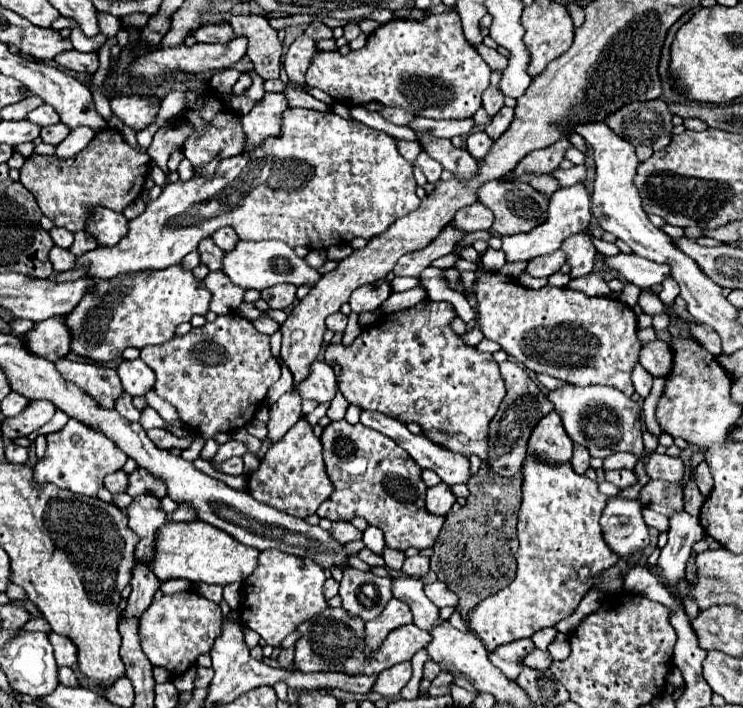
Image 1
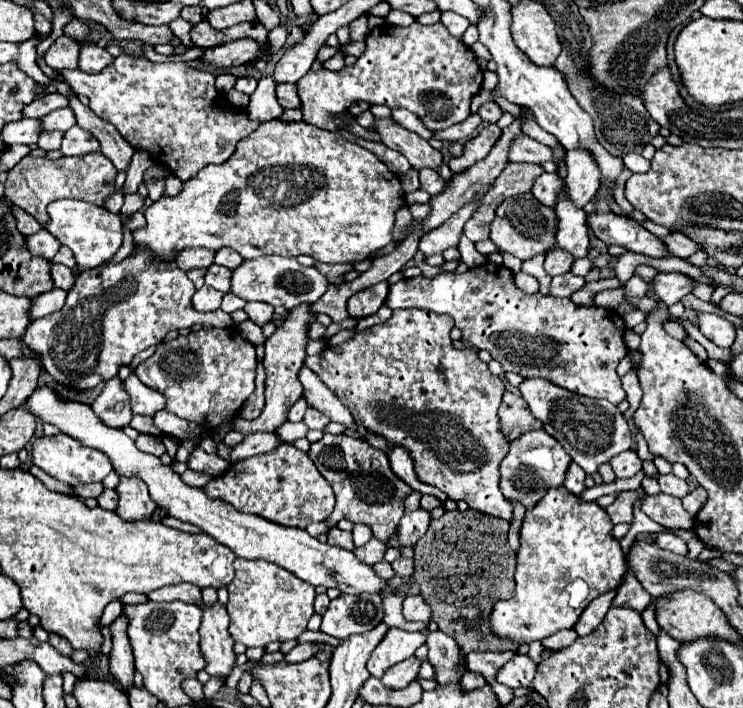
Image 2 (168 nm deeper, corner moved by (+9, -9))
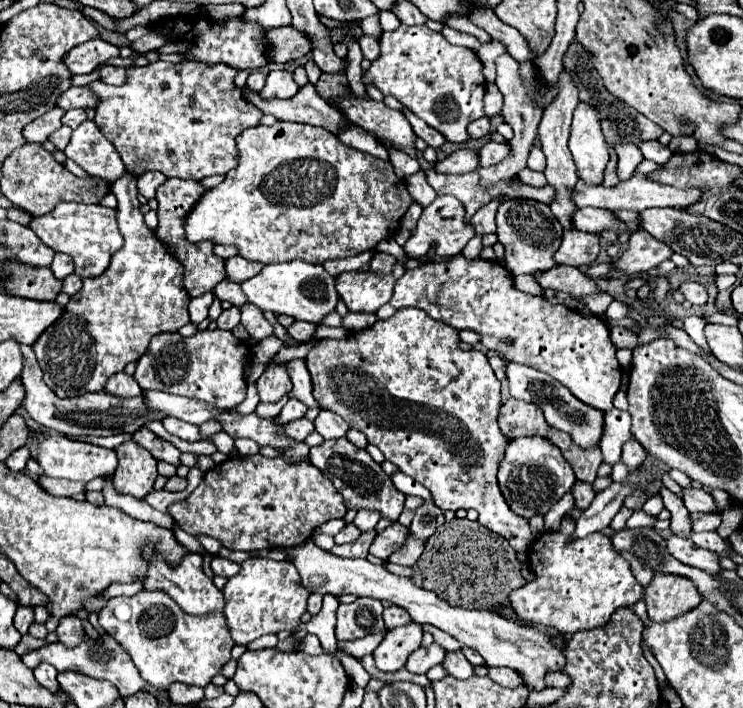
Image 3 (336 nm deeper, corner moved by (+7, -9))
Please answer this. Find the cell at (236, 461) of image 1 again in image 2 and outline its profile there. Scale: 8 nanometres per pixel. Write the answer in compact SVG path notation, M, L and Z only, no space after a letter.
M186 470L180 474L180 478L184 478L184 482L188 482L188 486L200 486L204 488L210 480L208 474L202 474L202 472L194 472L194 470Z

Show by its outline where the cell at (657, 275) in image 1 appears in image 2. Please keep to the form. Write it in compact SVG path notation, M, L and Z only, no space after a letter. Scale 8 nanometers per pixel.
M660 272L654 278L652 288L654 288L656 296L662 302L666 302L666 306L676 304L682 296L686 296L686 294L690 294L694 290L688 276L684 276L684 274L664 274L664 272Z

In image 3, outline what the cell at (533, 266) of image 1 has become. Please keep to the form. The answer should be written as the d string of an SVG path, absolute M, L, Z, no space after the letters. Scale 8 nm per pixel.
M570 230L564 232L564 240L554 254L558 266L584 266L592 264L600 250L600 238L594 234Z

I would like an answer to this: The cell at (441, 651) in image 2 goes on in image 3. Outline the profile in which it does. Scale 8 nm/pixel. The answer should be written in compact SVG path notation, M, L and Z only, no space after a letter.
M460 650L456 652L446 652L446 658L442 662L442 666L446 668L446 672L458 680L466 680L474 674L474 666L470 666L470 662L466 662L464 654Z

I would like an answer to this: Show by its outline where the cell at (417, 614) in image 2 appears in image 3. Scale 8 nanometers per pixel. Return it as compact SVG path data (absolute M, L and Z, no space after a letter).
M390 604L388 608L384 608L382 616L384 616L384 622L386 622L388 630L396 628L396 626L406 626L406 624L412 622L410 614L406 610L402 610L400 606L394 606L394 604Z

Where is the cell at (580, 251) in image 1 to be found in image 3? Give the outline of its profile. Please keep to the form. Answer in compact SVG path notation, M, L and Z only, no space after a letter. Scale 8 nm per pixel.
M562 72L560 78L558 78L558 102L554 102L554 106L550 106L550 110L544 110L544 116L542 116L540 126L538 126L538 138L542 142L542 152L546 154L546 160L548 160L544 174L546 174L548 184L556 190L556 196L550 202L550 208L552 208L552 214L558 218L558 222L562 224L564 230L574 230L572 216L578 210L578 206L572 200L572 192L574 192L574 186L578 182L578 176L576 176L576 166L574 166L572 154L568 150L568 134L570 134L572 112L578 106L578 102L580 102L578 90L574 90L572 78L566 72Z

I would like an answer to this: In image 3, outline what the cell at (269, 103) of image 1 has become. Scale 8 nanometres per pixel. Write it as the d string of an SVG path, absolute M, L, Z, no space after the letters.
M270 72L266 78L264 88L258 92L260 98L270 100L270 98L290 98L292 94L298 92L298 84L292 78L292 72Z

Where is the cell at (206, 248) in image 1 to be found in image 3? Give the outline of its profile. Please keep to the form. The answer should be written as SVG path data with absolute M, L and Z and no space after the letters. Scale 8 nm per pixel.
M222 280L216 288L214 288L214 294L220 298L220 300L228 300L230 304L234 306L242 306L246 302L246 296L242 294L240 290L240 284L234 284L230 280Z

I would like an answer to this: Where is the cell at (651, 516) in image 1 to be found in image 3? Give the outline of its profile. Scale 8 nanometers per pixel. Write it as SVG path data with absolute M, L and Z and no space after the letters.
M670 536L666 540L666 546L668 546L668 552L678 558L680 562L688 564L688 566L694 566L694 568L702 568L710 574L718 574L722 568L718 566L718 554L716 552L710 552L710 550L704 550L704 548L698 548L696 544L692 544L690 540L684 540L680 536Z

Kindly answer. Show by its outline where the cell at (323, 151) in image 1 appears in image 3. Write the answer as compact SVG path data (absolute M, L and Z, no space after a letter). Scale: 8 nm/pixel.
M280 122L274 126L260 124L254 126L254 130L244 130L236 144L236 168L226 172L224 182L216 188L206 190L184 216L188 242L212 240L216 244L232 244L238 248L242 258L262 264L288 262L294 258L322 264L324 260L342 260L376 248L378 242L390 238L400 226L400 214L404 214L406 208L402 202L417 203L410 196L404 181L396 176L392 180L393 167L388 160L378 160L370 154L354 150L320 126L302 122Z

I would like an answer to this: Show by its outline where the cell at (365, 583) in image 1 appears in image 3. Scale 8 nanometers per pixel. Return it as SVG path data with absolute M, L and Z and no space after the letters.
M358 598L352 604L340 604L336 612L336 638L354 640L382 632L386 628L382 608L382 602L374 598Z

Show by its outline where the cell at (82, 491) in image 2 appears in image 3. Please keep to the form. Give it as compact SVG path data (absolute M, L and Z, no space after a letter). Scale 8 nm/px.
M40 476L38 484L42 488L46 488L54 496L76 496L76 494L84 494L86 492L86 488L84 488L86 484L84 482L70 482L70 480L62 480L62 478Z

